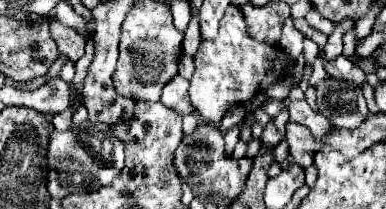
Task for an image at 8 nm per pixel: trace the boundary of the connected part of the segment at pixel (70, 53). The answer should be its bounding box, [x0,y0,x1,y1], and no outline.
[50,17,86,63]

